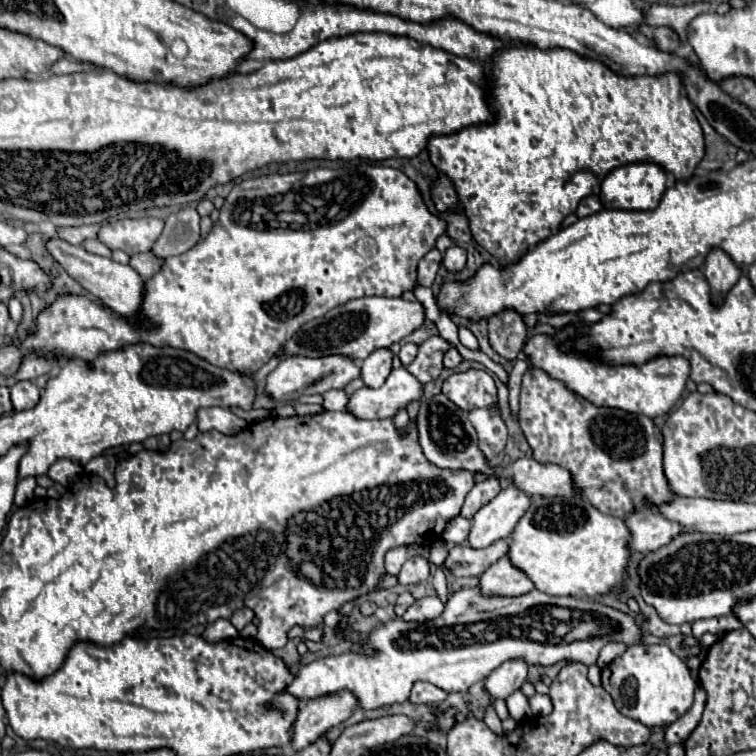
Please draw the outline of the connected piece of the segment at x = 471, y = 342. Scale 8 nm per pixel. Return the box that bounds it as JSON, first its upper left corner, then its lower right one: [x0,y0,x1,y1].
[459,327,479,351]

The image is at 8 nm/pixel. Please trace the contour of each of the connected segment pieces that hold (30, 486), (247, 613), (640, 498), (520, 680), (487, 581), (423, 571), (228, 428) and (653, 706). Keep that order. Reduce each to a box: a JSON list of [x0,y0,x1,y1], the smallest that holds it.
[[15,477,37,507],[231,609,253,631],[519,369,677,517],[485,659,527,701],[479,557,535,597],[399,557,429,585],[197,407,247,435],[601,643,697,727]]

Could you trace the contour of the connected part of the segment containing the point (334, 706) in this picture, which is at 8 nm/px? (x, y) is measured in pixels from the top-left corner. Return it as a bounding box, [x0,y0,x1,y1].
[291,691,357,751]

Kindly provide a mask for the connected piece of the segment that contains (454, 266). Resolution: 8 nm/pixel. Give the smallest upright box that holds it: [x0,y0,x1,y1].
[443,245,467,271]

